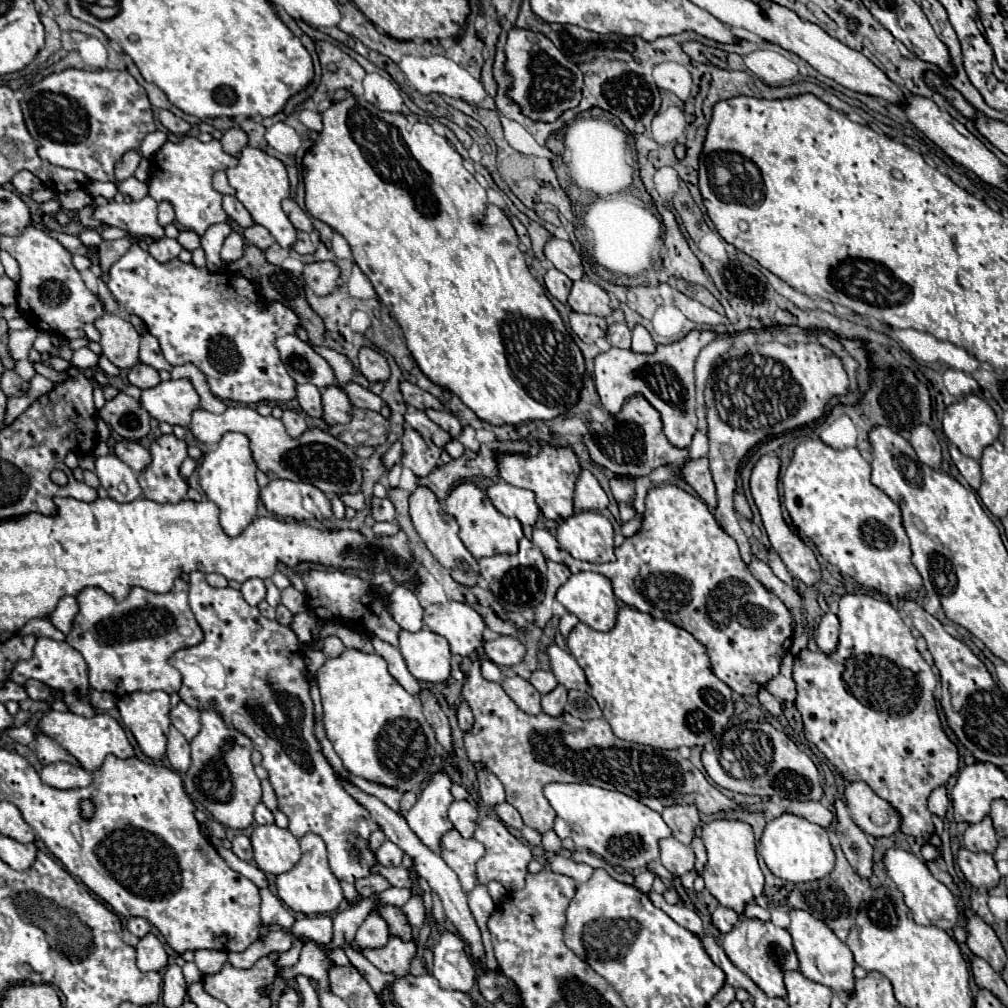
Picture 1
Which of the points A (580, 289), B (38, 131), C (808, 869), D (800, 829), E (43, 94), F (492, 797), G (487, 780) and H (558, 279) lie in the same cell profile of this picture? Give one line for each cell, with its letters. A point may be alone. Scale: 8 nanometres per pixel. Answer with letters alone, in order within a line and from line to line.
A
B E
C D
F G
H

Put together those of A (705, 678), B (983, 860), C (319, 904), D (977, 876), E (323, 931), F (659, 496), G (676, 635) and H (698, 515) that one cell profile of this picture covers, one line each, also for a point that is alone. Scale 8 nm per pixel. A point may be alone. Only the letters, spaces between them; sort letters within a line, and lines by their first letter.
A G
B D
C
E
F H

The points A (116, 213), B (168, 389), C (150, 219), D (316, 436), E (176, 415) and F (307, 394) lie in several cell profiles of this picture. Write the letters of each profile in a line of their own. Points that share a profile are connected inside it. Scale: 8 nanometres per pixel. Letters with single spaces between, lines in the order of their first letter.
A C
B E
D
F

